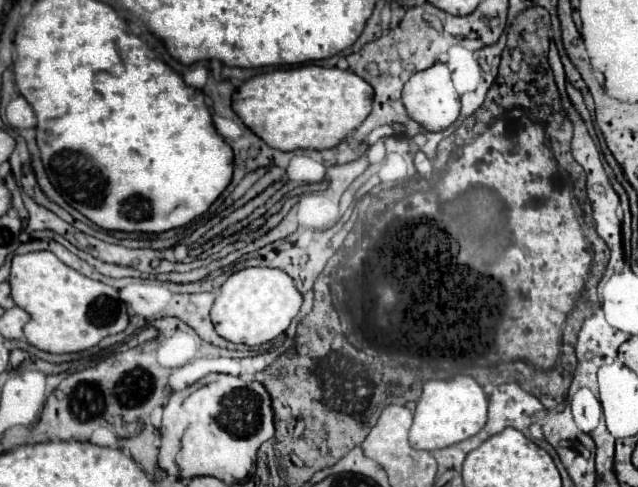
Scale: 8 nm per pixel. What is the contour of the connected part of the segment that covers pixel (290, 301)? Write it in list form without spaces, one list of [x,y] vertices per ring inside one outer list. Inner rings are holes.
[[[247,267],[233,273],[221,287],[213,309],[211,319],[217,333],[231,343],[245,345],[263,345],[279,337],[291,321],[297,317],[303,305],[303,295],[297,291],[295,281],[281,269],[271,267]]]

